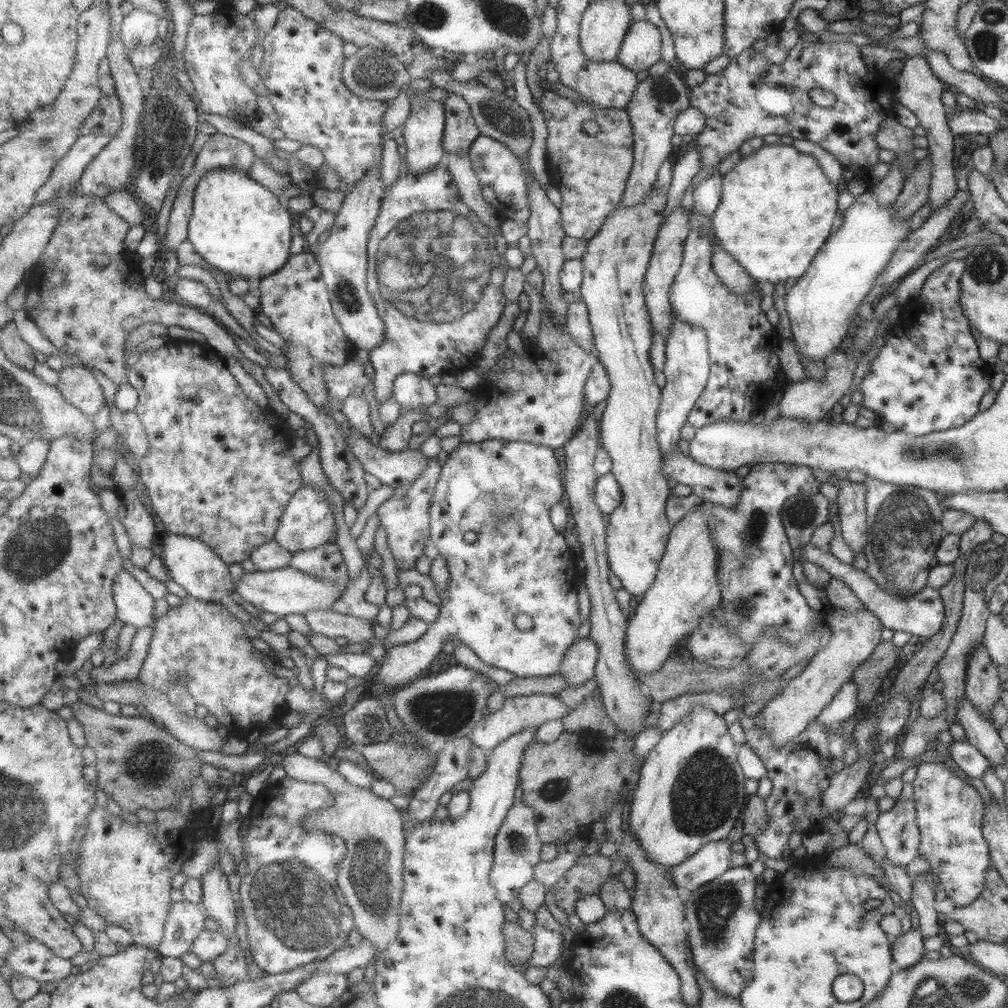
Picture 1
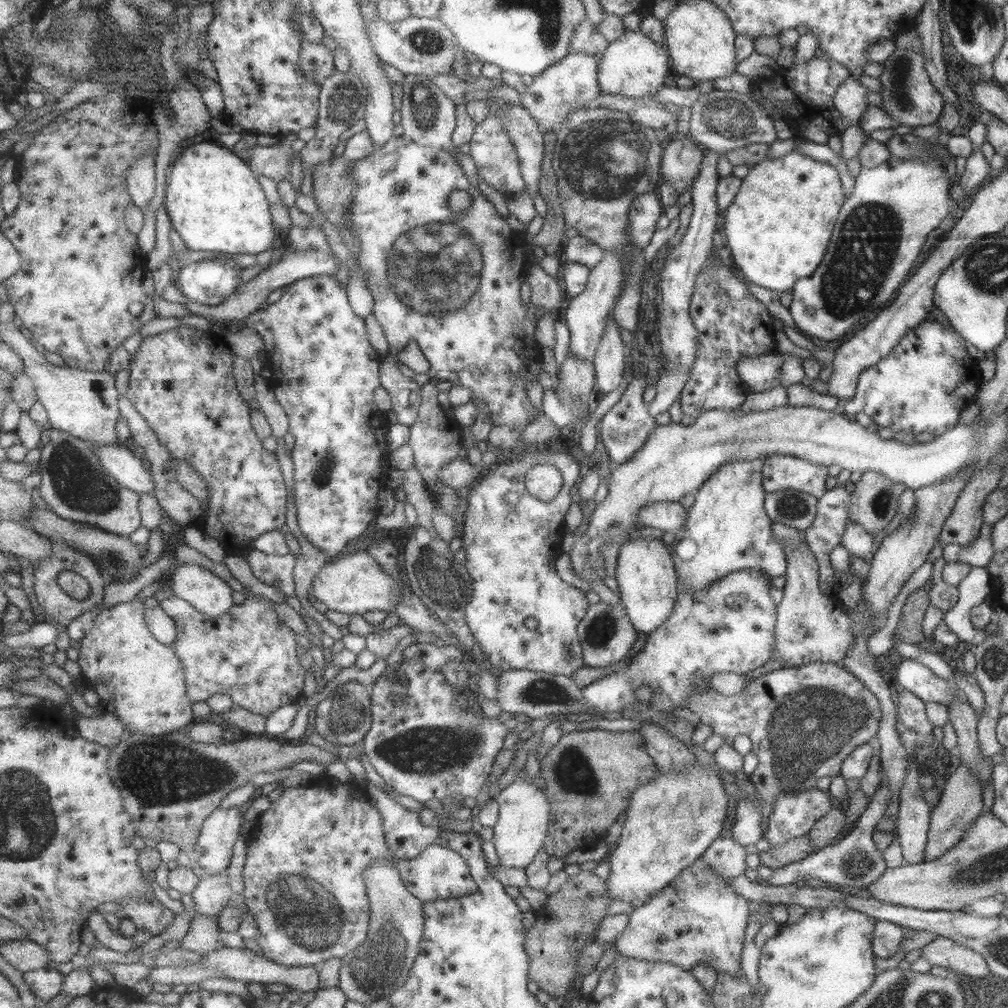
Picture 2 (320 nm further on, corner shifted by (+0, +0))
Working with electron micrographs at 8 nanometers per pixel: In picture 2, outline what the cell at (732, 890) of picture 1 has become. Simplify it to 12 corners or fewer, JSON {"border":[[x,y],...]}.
{"border":[[880,785],[837,843],[772,870],[767,885],[805,876],[858,891],[886,870],[871,836],[892,790]]}

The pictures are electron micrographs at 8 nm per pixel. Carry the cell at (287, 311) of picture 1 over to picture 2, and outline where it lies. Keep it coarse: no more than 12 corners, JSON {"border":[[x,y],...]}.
{"border":[[335,275],[244,326],[295,438],[297,516],[328,558],[388,488],[382,360]]}

